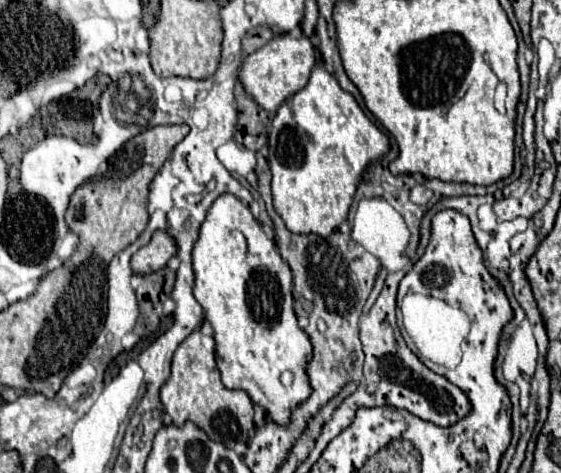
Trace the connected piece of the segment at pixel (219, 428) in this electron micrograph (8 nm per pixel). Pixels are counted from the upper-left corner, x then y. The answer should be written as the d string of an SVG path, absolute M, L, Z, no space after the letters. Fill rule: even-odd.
M195 330L173 354L171 378L161 388L161 402L165 412L171 416L175 426L191 420L203 432L209 434L213 442L235 448L237 442L247 444L249 430L253 424L253 402L243 390L227 390L221 382L221 374L215 362L215 342L211 336Z

